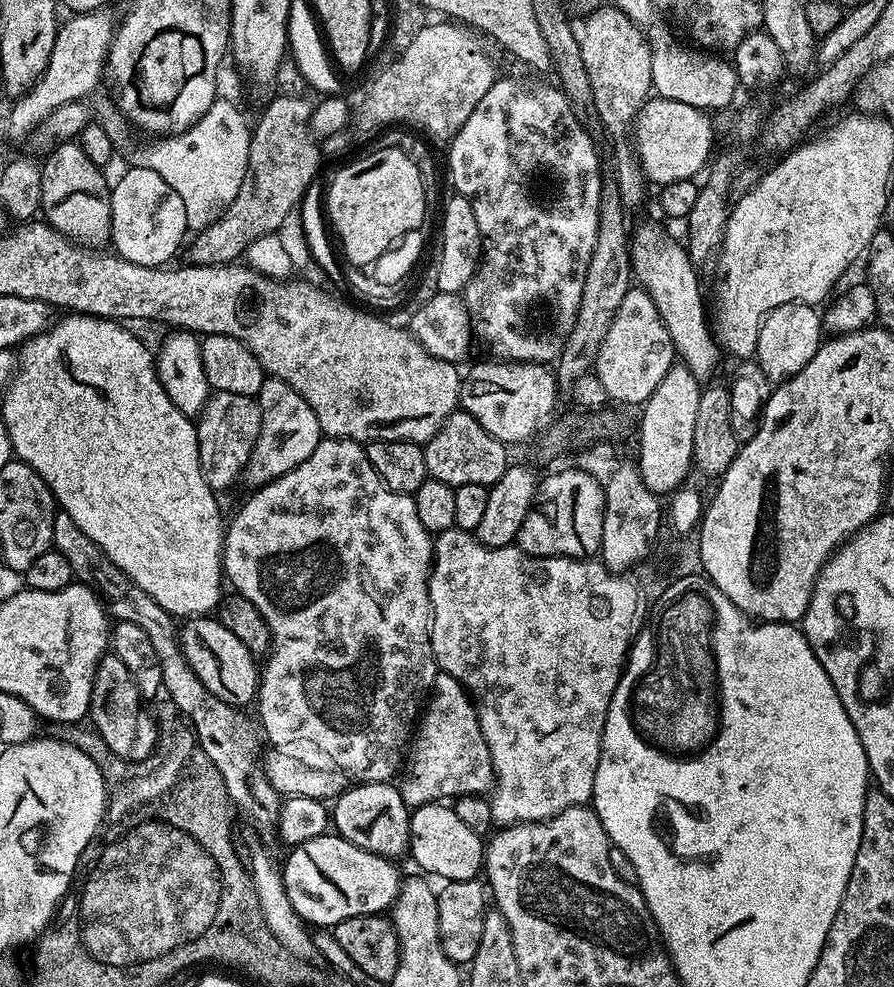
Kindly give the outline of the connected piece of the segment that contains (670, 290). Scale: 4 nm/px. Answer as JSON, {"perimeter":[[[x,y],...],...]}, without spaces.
{"perimeter":[[[642,228],[638,236],[633,237],[630,255],[635,283],[647,290],[650,298],[654,298],[654,304],[658,306],[658,314],[662,314],[662,322],[666,322],[666,330],[670,330],[670,342],[674,342],[679,363],[685,364],[696,380],[711,381],[715,377],[712,375],[716,372],[722,350],[714,337],[709,321],[708,324],[704,321],[704,296],[700,293],[700,280],[696,277],[698,268],[688,257],[687,247],[681,241],[679,244],[676,240],[664,238],[656,228]]]}

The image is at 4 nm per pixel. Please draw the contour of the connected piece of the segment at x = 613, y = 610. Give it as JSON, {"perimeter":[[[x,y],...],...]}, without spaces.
{"perimeter":[[[453,530],[441,532],[435,537],[432,570],[428,573],[428,597],[432,603],[430,631],[432,653],[436,659],[437,669],[453,676],[472,697],[472,705],[476,708],[480,729],[486,738],[486,746],[490,746],[492,768],[496,772],[496,783],[490,796],[493,825],[509,828],[512,824],[537,824],[540,820],[549,820],[552,816],[562,814],[567,808],[587,805],[592,799],[594,774],[598,774],[606,714],[610,710],[614,690],[629,659],[628,647],[642,628],[642,620],[640,624],[642,592],[637,581],[627,580],[624,574],[617,574],[596,558],[531,556],[515,546],[487,548],[473,533]]]}

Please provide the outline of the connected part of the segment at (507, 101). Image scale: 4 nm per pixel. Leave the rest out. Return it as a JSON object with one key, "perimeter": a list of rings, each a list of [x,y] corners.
{"perimeter":[[[497,78],[490,90],[482,94],[482,102],[474,106],[474,114],[466,118],[462,130],[447,145],[448,172],[452,175],[452,184],[459,195],[465,196],[474,210],[474,222],[478,222],[480,231],[480,263],[476,265],[476,273],[464,287],[462,301],[470,321],[470,328],[475,339],[481,340],[495,359],[500,362],[513,364],[543,364],[551,365],[559,360],[564,349],[564,340],[574,330],[574,322],[578,314],[578,306],[582,302],[584,290],[584,275],[588,270],[588,263],[594,254],[594,244],[598,238],[598,220],[600,218],[600,195],[604,190],[605,177],[600,176],[600,152],[592,141],[592,136],[581,121],[576,119],[576,111],[572,103],[564,97],[559,87],[539,84],[536,80],[504,80]]]}

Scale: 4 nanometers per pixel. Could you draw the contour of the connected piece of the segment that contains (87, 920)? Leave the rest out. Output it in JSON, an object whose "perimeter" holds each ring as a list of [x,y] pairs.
{"perimeter":[[[148,820],[145,828],[132,832],[124,843],[105,845],[100,861],[93,866],[80,892],[80,935],[88,940],[88,948],[92,948],[100,960],[112,960],[112,964],[154,956],[172,944],[196,936],[212,919],[217,873],[211,854],[194,837],[174,825]]]}

